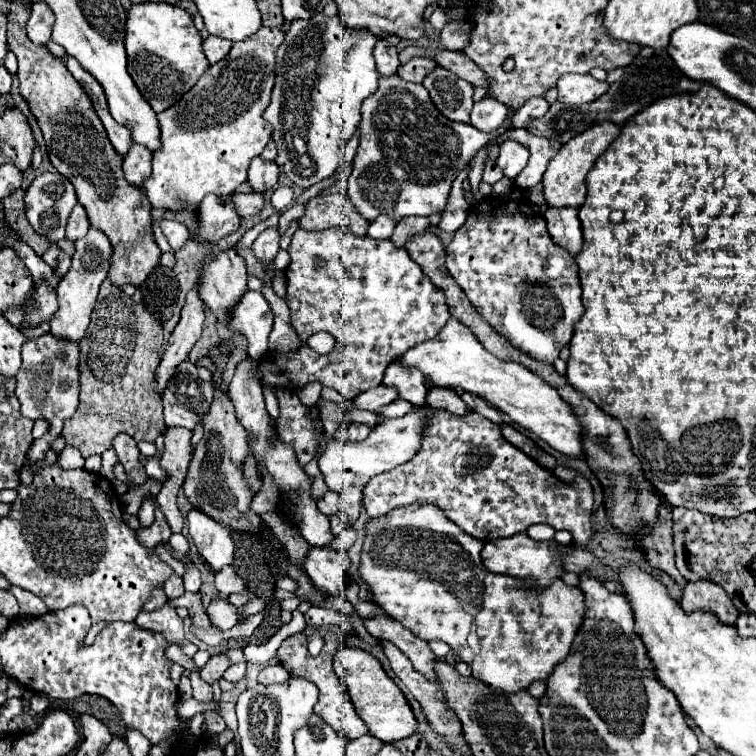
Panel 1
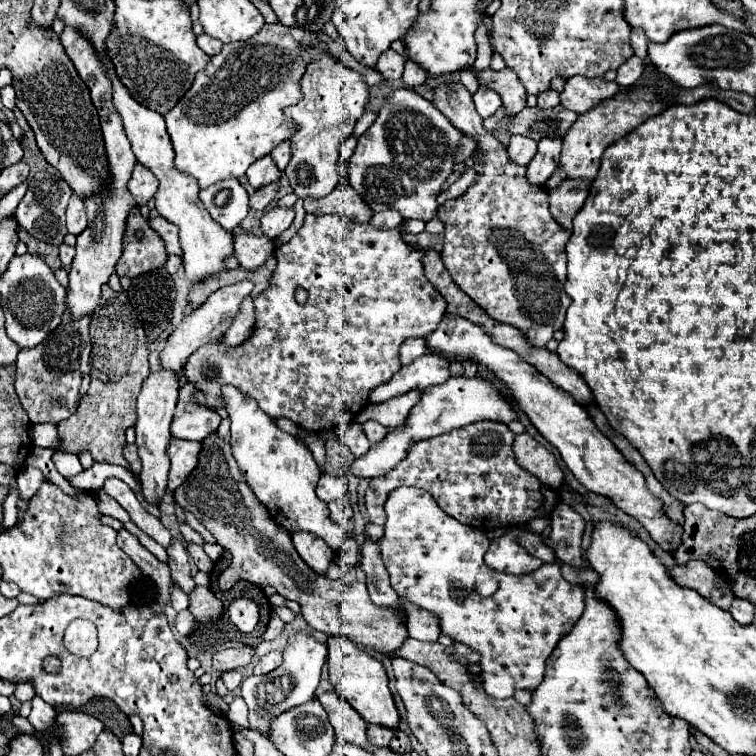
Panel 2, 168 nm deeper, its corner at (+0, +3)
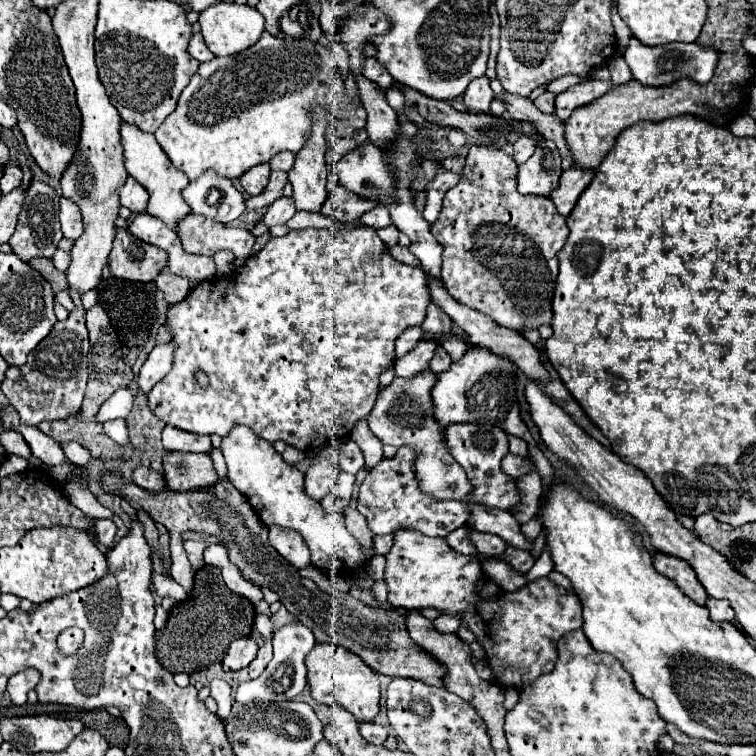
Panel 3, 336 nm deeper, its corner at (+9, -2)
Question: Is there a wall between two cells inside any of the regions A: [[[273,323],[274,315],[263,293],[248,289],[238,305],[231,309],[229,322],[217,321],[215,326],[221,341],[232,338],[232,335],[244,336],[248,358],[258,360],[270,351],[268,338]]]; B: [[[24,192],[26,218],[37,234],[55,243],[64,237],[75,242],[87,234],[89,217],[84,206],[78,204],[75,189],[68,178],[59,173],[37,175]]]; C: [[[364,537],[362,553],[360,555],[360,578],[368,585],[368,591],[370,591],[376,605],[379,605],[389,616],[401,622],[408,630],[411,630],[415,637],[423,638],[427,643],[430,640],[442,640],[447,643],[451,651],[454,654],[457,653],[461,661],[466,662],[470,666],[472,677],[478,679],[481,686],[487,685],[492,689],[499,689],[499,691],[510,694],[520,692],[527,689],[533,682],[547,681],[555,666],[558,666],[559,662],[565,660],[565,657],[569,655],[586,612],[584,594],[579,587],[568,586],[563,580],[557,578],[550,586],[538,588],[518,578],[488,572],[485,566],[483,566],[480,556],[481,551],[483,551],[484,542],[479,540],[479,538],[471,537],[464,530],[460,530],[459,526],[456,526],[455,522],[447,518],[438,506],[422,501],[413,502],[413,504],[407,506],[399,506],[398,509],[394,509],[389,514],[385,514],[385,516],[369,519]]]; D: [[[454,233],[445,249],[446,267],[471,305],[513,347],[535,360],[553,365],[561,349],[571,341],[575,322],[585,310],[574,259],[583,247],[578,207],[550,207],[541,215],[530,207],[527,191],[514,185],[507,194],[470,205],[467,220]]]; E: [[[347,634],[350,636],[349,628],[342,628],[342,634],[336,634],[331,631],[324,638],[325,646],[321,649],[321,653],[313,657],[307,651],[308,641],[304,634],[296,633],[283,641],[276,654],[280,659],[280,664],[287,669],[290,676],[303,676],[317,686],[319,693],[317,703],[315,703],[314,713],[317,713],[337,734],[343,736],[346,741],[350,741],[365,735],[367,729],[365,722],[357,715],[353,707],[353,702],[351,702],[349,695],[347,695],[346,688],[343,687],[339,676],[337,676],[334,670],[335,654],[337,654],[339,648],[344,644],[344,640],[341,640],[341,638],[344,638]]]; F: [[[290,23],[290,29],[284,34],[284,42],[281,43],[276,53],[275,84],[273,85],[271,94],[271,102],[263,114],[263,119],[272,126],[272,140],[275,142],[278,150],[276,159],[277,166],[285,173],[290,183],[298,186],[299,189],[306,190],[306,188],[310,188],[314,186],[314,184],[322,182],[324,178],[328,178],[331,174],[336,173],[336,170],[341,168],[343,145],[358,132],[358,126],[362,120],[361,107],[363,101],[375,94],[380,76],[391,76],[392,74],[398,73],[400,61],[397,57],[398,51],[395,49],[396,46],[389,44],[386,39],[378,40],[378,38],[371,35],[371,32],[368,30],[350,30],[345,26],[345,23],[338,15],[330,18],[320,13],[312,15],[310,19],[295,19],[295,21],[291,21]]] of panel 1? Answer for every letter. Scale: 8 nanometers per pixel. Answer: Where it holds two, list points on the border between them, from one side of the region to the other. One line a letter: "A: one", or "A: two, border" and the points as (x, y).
A: one
B: two, border (77, 204), (68, 215), (65, 225), (66, 236)
C: one
D: two, border (543, 215), (550, 238), (573, 255)
E: one
F: two, border (378, 40), (373, 48), (373, 57), (376, 70), (380, 75)

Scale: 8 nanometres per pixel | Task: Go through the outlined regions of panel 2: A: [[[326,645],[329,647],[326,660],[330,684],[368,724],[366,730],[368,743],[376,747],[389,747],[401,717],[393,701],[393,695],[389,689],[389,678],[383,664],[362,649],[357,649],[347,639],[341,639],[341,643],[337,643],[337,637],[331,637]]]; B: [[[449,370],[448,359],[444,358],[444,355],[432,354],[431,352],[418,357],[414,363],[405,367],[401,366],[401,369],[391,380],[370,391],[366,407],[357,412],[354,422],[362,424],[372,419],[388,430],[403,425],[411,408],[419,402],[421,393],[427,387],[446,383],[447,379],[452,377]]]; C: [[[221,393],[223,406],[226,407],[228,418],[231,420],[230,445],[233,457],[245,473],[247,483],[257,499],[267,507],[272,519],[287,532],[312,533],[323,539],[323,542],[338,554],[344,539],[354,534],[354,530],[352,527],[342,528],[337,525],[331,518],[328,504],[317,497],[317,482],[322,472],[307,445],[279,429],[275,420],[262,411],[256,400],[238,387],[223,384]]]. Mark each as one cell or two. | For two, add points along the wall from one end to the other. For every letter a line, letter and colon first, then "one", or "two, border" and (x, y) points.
A: two, border (368, 724), (387, 726), (395, 730)
B: two, border (421, 392), (418, 389), (411, 389), (402, 395), (382, 402), (368, 402)
C: one

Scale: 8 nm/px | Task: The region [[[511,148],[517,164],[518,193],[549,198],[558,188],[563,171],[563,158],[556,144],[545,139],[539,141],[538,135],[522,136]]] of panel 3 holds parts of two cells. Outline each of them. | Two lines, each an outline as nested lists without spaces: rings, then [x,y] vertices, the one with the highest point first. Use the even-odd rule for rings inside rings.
[[[538,135],[522,136],[512,143],[512,157],[517,165],[523,164],[534,154],[538,145],[540,145]]]
[[[550,140],[541,141],[537,146],[536,151],[526,162],[517,165],[517,189],[519,194],[524,196],[541,196],[549,198],[553,190],[558,188],[560,176],[562,174],[562,159],[560,151],[554,142]]]

